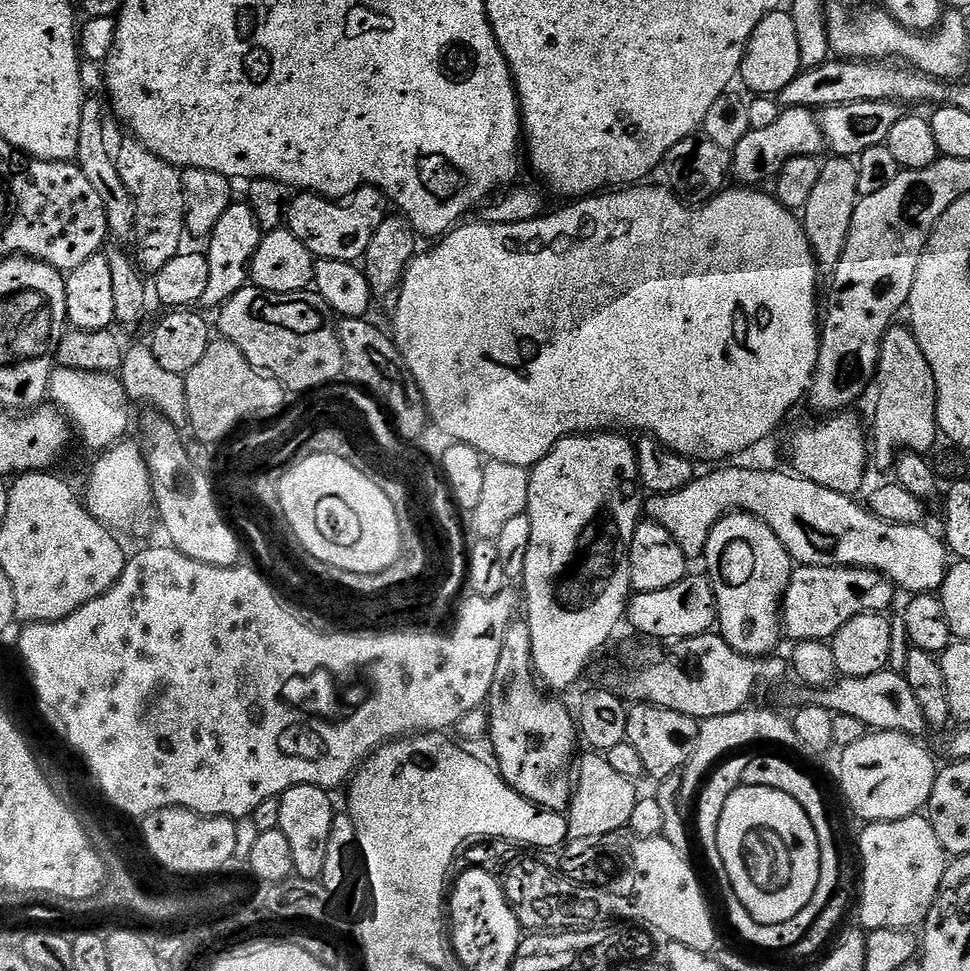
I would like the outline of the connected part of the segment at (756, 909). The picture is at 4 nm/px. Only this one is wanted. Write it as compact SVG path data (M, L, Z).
M749 784L734 790L722 806L722 818L718 818L718 850L722 850L722 862L726 862L738 902L759 924L788 925L818 890L818 834L806 810L782 790Z

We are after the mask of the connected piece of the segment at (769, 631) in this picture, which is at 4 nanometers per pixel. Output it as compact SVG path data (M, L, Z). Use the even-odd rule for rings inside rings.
M733 512L724 517L710 530L704 547L703 563L708 563L706 575L712 582L716 595L716 619L718 632L738 654L749 657L767 657L777 651L782 640L782 601L784 591L790 586L794 561L786 546L778 542L778 534L766 526L757 516L746 512Z

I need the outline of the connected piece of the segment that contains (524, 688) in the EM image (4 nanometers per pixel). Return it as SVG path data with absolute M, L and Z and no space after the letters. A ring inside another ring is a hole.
M513 623L506 634L506 642L502 642L502 658L498 658L498 670L494 670L494 682L486 701L487 735L492 738L492 748L496 751L495 763L498 771L509 786L525 796L531 804L538 808L549 808L552 812L564 812L571 804L574 765L578 760L578 724L574 719L573 709L571 712L560 700L563 699L545 691L537 677L536 668L532 664L530 630L527 623Z

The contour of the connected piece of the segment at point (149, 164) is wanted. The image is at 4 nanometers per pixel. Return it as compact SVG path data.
M135 138L127 139L121 142L120 149L115 149L114 159L118 170L118 178L122 178L122 183L125 184L126 190L130 190L132 201L136 207L134 230L132 231L134 245L136 244L134 260L145 273L155 274L162 270L162 266L166 266L166 262L170 262L170 258L180 255L182 251L180 243L186 240L184 195L182 194L182 178L180 177L181 169L175 168L173 164L167 164L162 157L151 152L139 140Z

